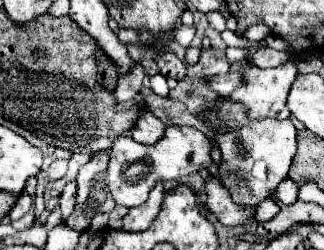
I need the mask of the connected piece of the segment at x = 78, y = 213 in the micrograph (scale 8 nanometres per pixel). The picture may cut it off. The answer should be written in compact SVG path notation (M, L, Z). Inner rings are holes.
M97 155L87 165L81 167L77 175L77 203L75 211L67 217L65 225L73 231L87 231L91 225L91 219L97 213L111 213L115 207L115 201L111 199L111 193L105 185L105 167L107 167L109 155Z

